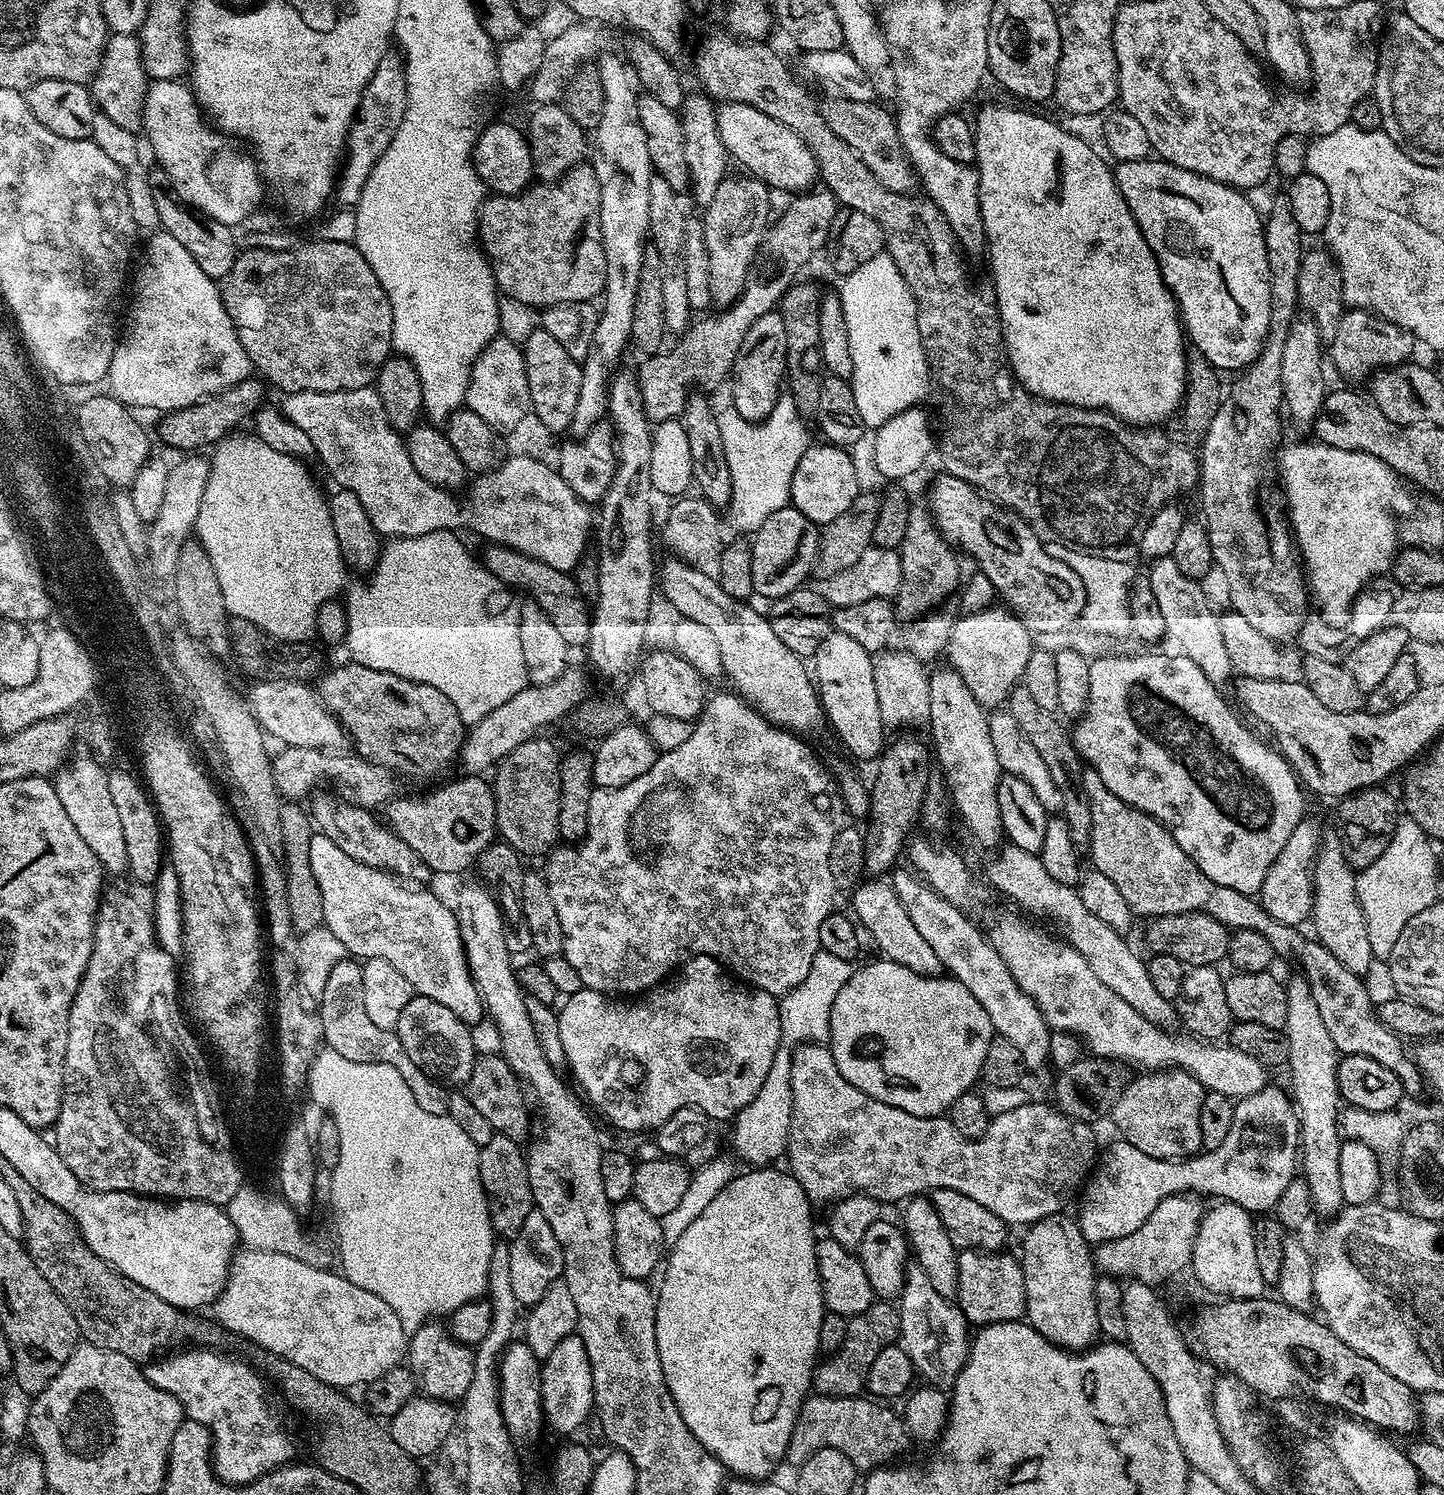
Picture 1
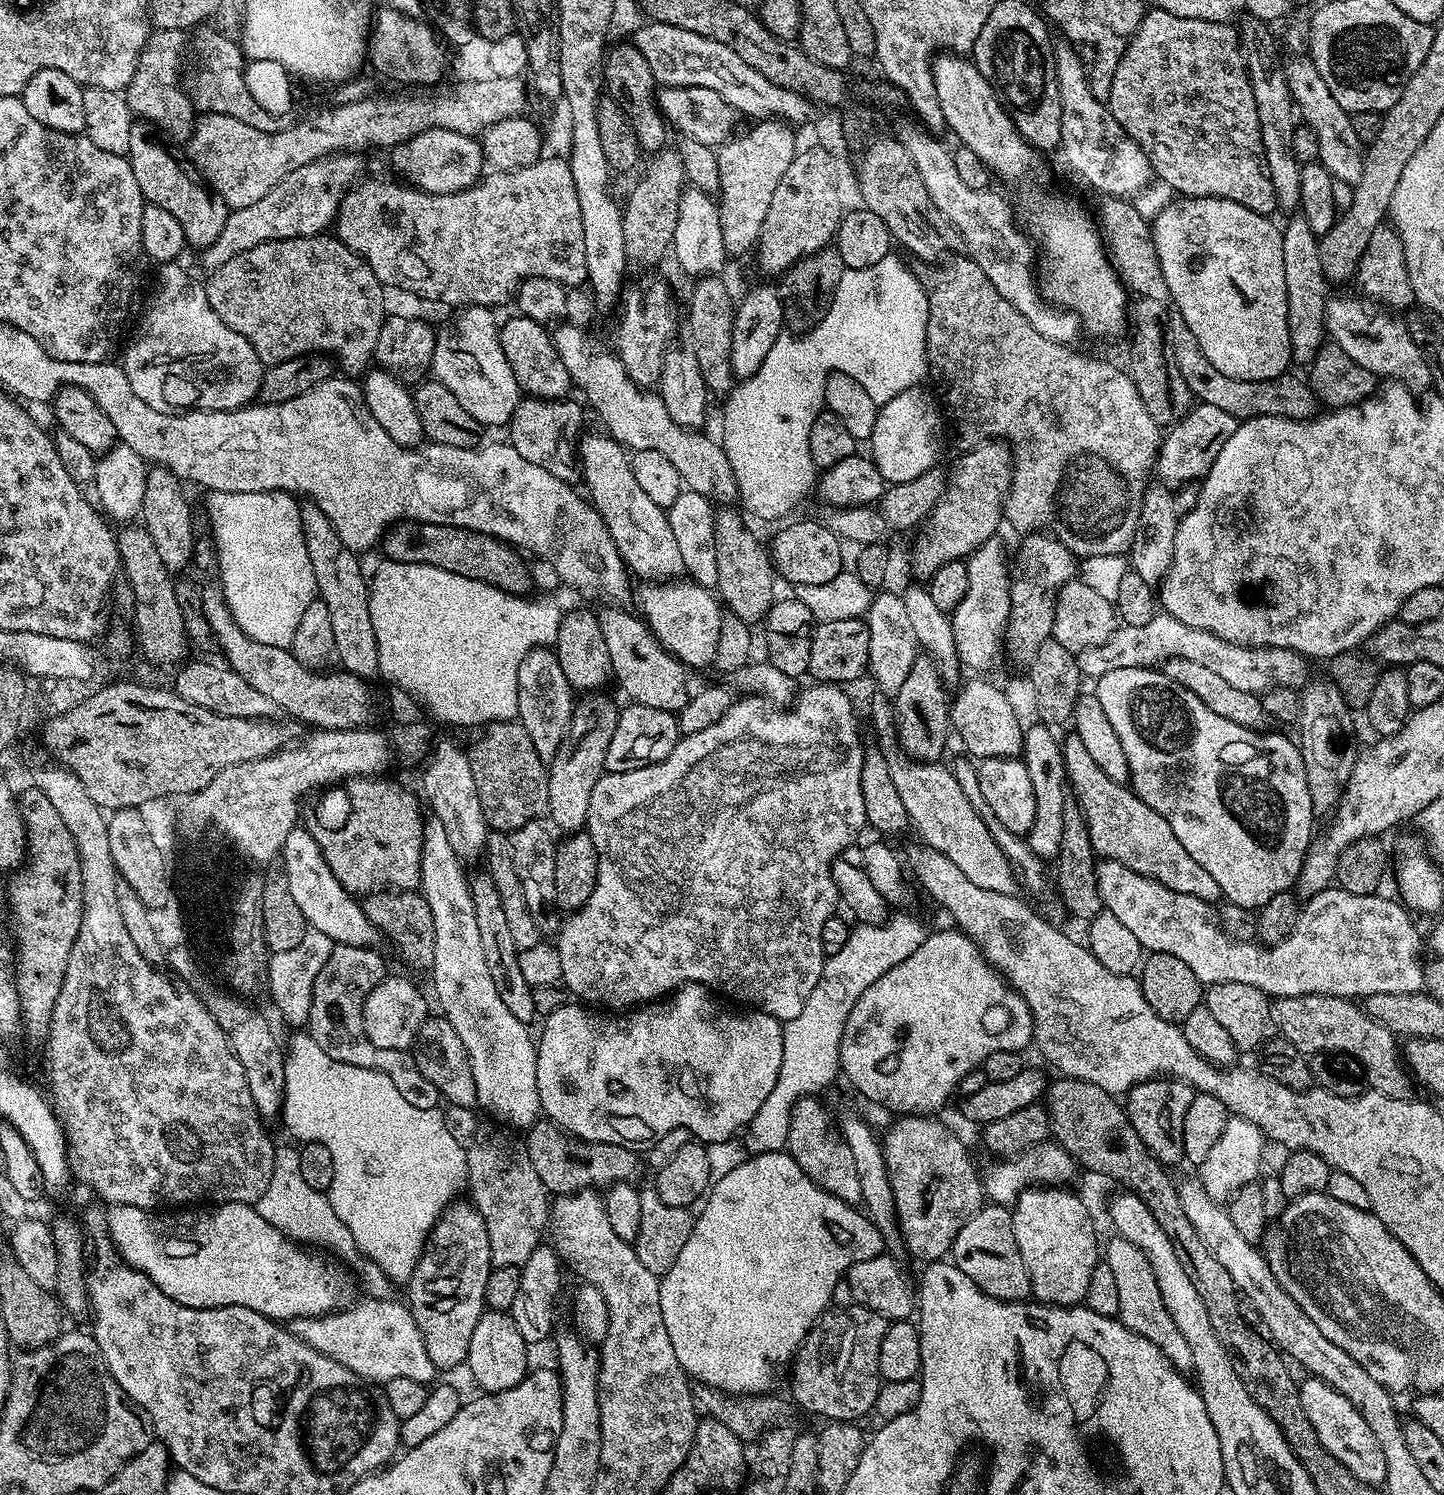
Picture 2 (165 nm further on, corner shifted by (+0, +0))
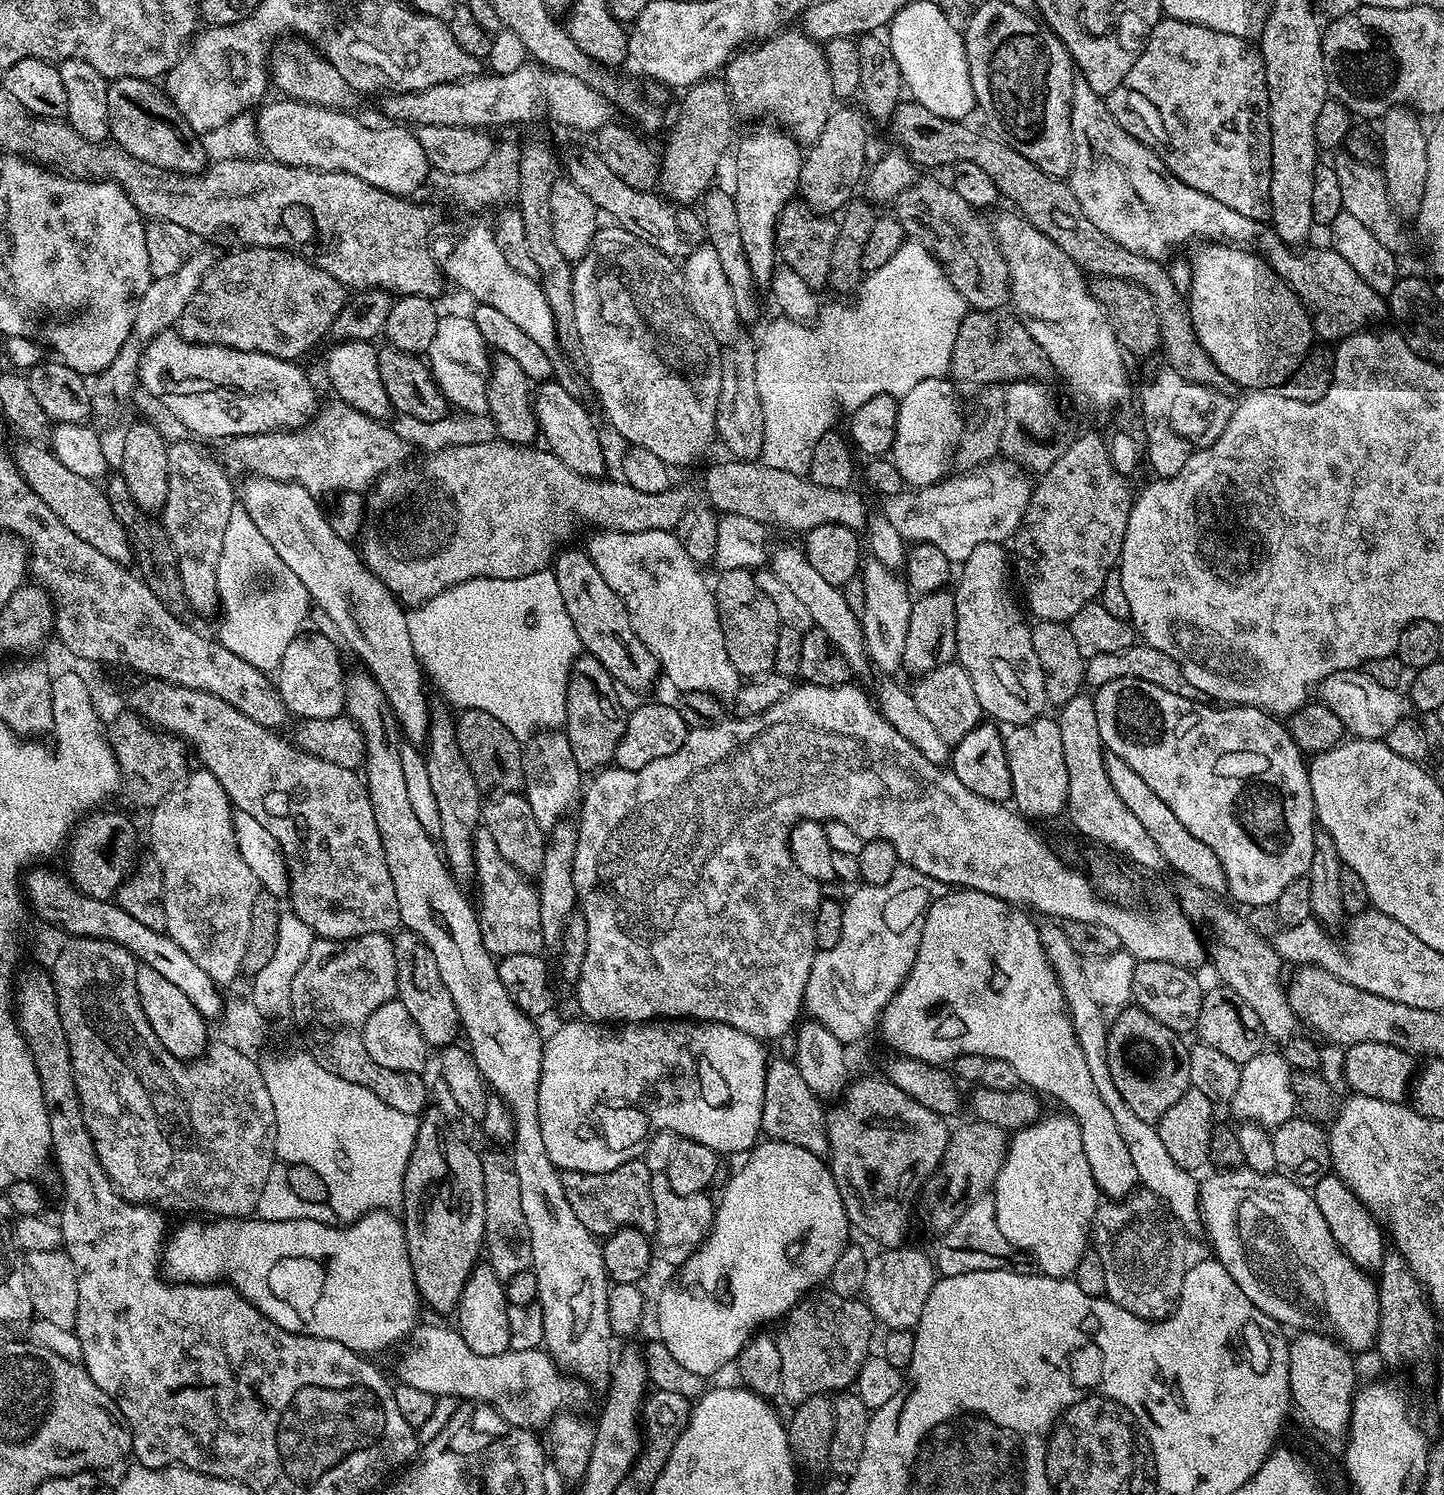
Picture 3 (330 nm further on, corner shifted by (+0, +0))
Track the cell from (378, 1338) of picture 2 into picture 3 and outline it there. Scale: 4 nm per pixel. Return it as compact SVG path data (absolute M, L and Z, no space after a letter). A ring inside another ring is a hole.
M423 1324L413 1328L403 1345L404 1357L396 1368L401 1384L426 1390L436 1397L454 1396L464 1402L489 1404L509 1426L529 1430L547 1429L566 1406L580 1410L588 1400L589 1389L565 1375L547 1351L535 1348L493 1356L474 1354L455 1327Z

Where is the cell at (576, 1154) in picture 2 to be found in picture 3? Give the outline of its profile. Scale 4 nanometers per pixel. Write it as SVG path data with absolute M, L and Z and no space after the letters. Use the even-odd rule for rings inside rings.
M643 1159L628 1160L609 1172L566 1172L561 1171L562 1190L566 1190L566 1202L574 1209L574 1214L586 1230L590 1230L597 1238L613 1236L623 1228L637 1228L649 1234L656 1231L656 1215L654 1214L654 1198L650 1190L652 1172L644 1165Z

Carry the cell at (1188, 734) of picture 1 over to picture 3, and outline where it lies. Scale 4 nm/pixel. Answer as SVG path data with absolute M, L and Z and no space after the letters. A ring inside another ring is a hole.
M1138 678L1106 682L1103 688L1095 689L1094 699L1098 734L1102 734L1105 749L1138 770L1142 782L1174 810L1178 822L1218 854L1228 879L1227 895L1237 905L1275 905L1278 894L1290 882L1307 876L1318 831L1308 765L1287 727L1271 712L1251 706L1213 706L1199 699L1182 698Z

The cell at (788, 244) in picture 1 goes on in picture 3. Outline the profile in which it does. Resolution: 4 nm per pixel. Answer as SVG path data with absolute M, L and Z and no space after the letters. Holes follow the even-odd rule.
M848 106L837 107L828 115L822 134L818 134L816 141L807 149L800 171L799 195L805 204L821 214L839 213L854 196L856 183L859 180L861 183L866 172L864 159L868 156L868 132L864 129L865 113L844 107Z

